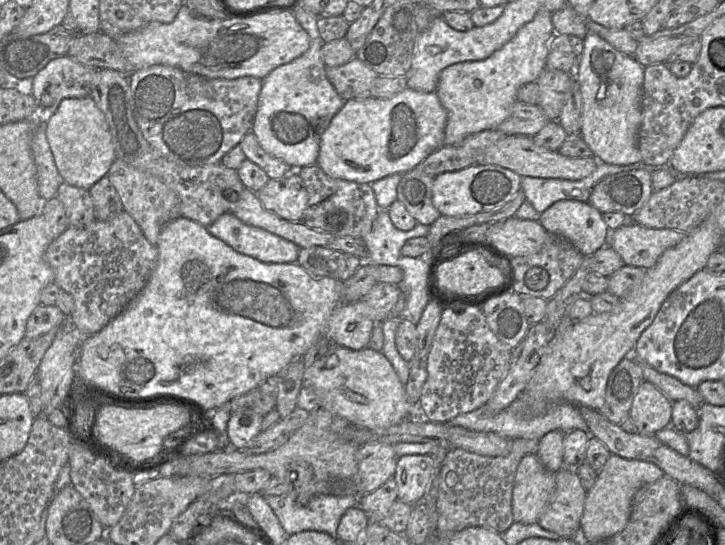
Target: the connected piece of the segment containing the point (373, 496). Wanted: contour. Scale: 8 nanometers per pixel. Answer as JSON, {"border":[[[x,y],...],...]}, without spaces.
{"border":[[[391,478],[376,490],[362,494],[358,498],[358,506],[368,515],[369,524],[384,518],[397,499],[396,481],[394,478]]]}

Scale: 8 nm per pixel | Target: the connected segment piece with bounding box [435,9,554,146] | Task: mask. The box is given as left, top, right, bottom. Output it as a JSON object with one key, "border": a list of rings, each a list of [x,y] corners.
{"border":[[[541,9],[532,21],[522,26],[508,43],[488,58],[453,64],[440,73],[435,92],[448,115],[443,145],[456,145],[474,133],[496,129],[509,117],[514,103],[518,101],[519,88],[527,83],[535,82],[546,66],[549,43],[554,34],[551,16],[551,12]]]}

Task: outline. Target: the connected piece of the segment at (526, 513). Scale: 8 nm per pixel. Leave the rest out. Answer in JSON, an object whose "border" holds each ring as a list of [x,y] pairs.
{"border":[[[536,454],[524,456],[517,468],[513,494],[514,522],[537,523],[550,501],[556,485],[556,473],[546,469]]]}

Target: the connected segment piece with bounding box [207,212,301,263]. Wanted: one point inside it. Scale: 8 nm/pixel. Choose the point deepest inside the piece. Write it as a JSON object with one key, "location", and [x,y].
{"location":[259,243]}

